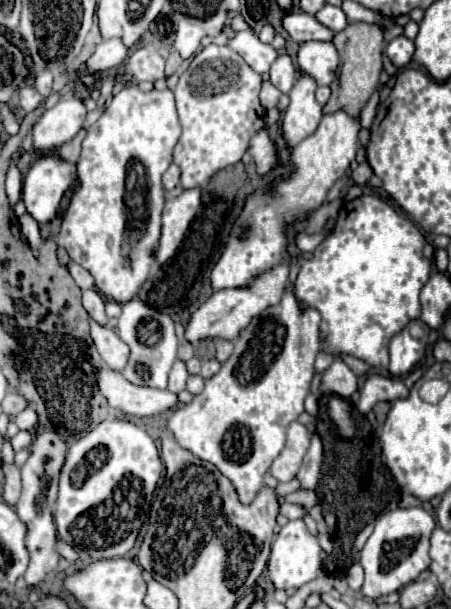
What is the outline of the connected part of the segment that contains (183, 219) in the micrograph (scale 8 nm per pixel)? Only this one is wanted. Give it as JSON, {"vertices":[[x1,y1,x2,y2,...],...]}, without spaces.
{"vertices":[[199,189,183,191,179,197,165,201,163,215,161,215,161,221,163,221,161,239,159,239,159,247,153,253,155,261,159,265,169,261,177,253,199,205,201,205,201,191]]}

